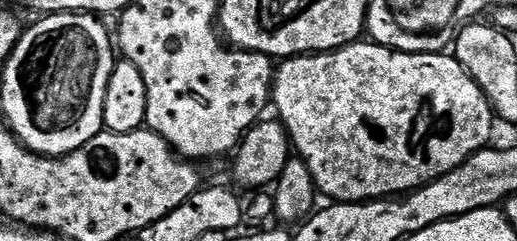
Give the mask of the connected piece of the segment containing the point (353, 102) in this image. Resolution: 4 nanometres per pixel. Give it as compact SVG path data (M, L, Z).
M359 39L353 45L343 49L333 49L330 53L308 53L301 57L285 58L277 66L272 90L273 108L278 108L277 116L286 127L286 132L296 150L297 156L312 171L315 190L322 193L331 202L372 202L379 198L393 198L395 195L407 195L448 175L454 168L460 167L474 153L480 152L491 144L496 114L490 100L482 92L473 76L449 52L441 53L402 53L399 49L390 49L387 45L376 45L369 39Z

